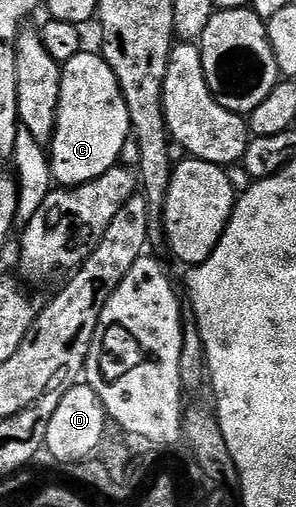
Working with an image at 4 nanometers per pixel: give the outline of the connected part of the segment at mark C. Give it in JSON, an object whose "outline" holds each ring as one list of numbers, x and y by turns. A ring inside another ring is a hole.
{"outline":[[80,53,61,67,59,87,59,107,53,140,48,146,49,167,53,170,53,180,61,187,76,187,99,179,108,169,120,162,123,143,131,136,127,103,121,94,115,71,105,62,100,53]]}

